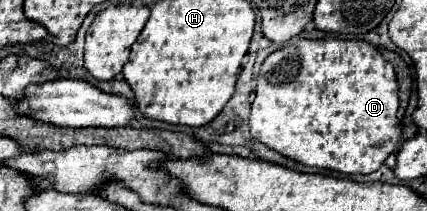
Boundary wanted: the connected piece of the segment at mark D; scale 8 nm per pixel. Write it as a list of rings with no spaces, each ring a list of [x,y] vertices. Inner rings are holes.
[[[295,40],[271,52],[261,64],[255,100],[251,104],[251,138],[305,166],[329,168],[343,174],[371,174],[401,144],[403,126],[397,118],[399,86],[393,64],[365,40]]]

